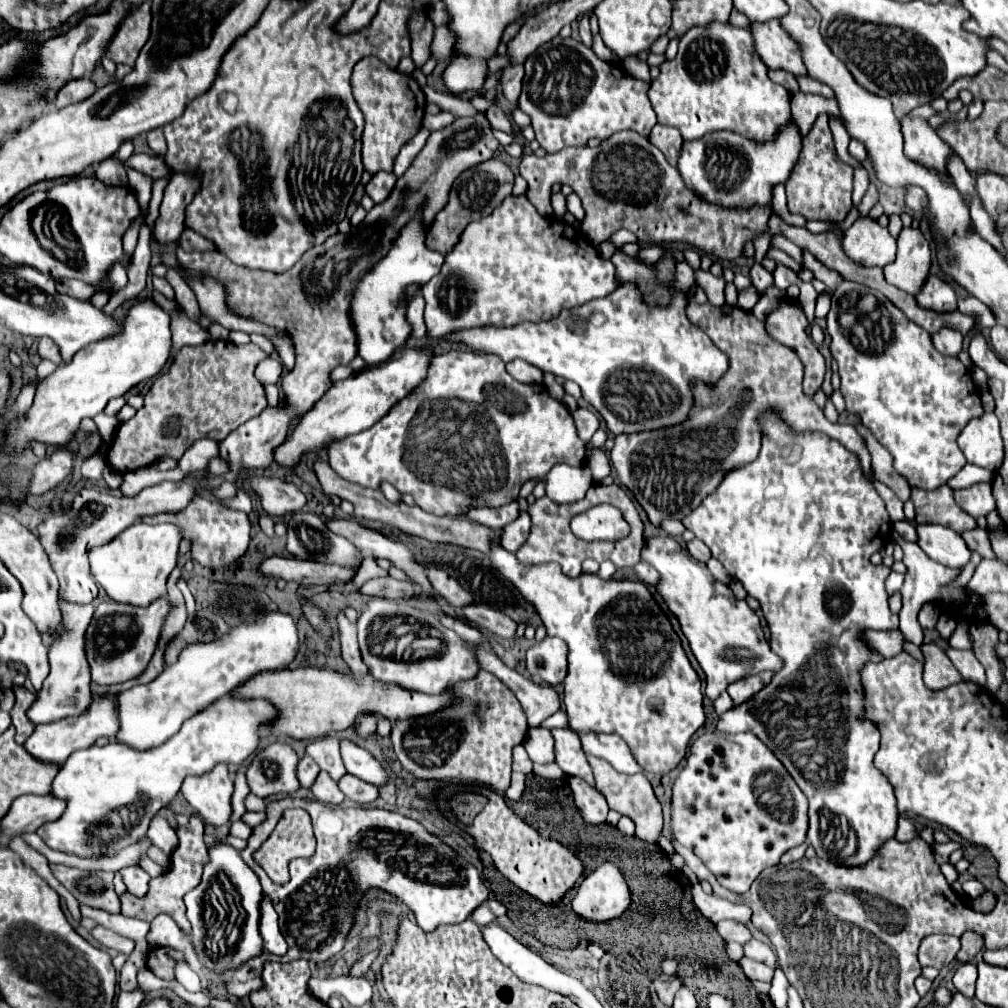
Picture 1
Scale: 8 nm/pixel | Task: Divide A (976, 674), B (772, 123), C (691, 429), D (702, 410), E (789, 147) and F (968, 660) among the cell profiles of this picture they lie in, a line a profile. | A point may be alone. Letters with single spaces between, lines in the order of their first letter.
A F
B
C D
E

